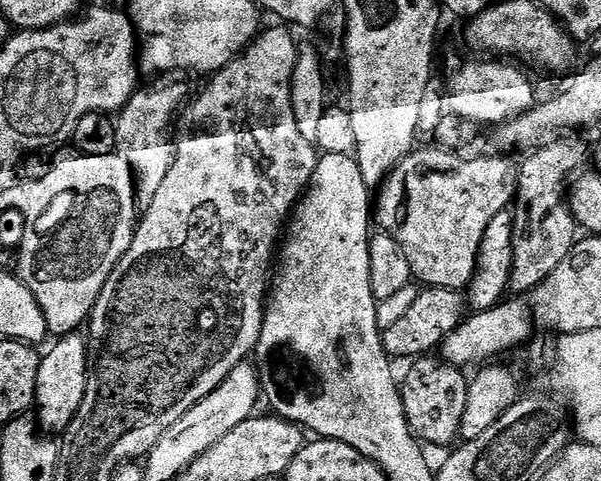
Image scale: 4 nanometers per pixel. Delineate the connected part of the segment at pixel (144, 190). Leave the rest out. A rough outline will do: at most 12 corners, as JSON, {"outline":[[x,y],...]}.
{"outline":[[181,85],[139,89],[116,118],[116,152],[141,207],[173,161]]}

